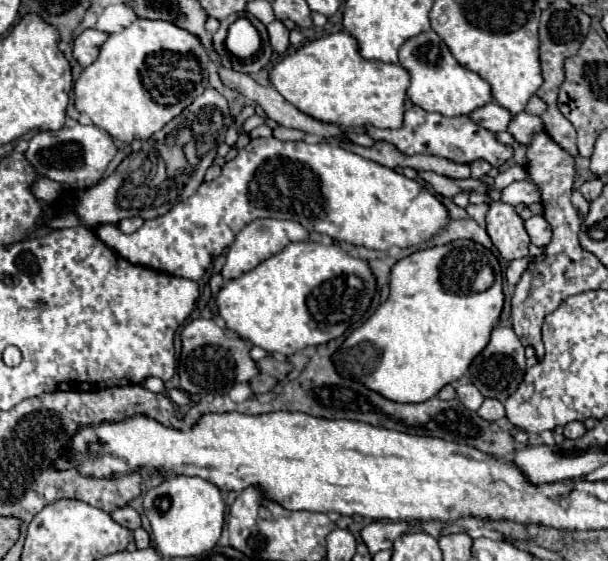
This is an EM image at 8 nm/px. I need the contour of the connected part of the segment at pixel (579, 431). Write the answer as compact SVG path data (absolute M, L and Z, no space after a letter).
M573 421L573 423L567 423L565 425L565 433L563 433L567 439L577 439L577 437L583 437L585 435L585 427L583 423L579 421Z

